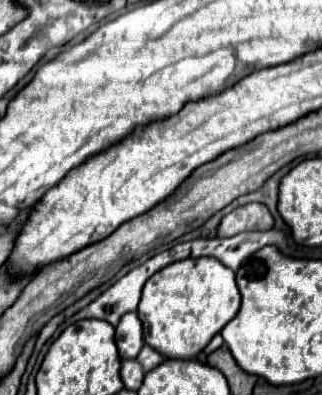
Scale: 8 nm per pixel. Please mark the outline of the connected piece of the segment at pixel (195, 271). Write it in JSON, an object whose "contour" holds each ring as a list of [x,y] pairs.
{"contour":[[[188,258],[154,274],[142,288],[138,316],[146,332],[146,344],[166,358],[190,358],[200,354],[240,308],[240,292],[234,272],[214,258]]]}

